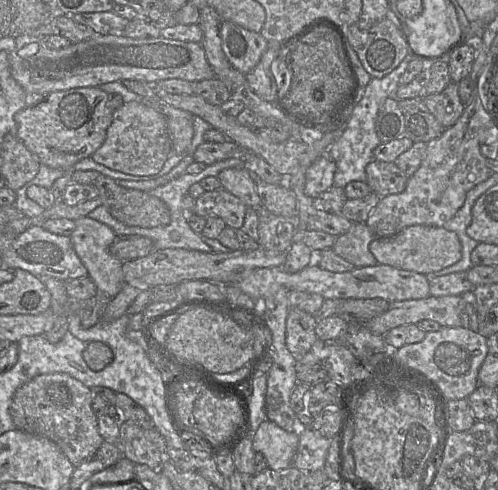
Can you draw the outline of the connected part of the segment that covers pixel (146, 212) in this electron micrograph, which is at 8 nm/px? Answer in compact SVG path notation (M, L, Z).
M103 174L94 180L92 185L98 191L101 205L106 207L112 217L127 226L152 228L170 223L170 212L166 204L145 191L121 187L114 179Z

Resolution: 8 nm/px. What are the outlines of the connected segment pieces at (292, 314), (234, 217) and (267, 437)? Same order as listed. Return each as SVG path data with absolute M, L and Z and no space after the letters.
M290 308L286 319L286 345L296 357L305 355L317 341L314 315Z
M220 187L214 191L204 191L195 199L193 214L201 217L217 216L227 227L237 230L242 228L246 209L239 198Z
M266 419L255 431L252 447L265 456L270 469L282 470L293 466L298 441L297 431L286 431Z

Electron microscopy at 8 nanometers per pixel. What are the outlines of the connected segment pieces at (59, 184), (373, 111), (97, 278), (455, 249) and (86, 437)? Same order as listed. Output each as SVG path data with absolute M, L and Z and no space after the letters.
M79 87L52 92L36 105L25 107L14 115L15 135L40 164L65 170L48 189L53 204L63 201L65 188L71 183L73 166L91 155L103 144L112 121L108 94L99 87Z
M409 51L408 55L392 72L382 78L372 78L365 88L359 90L351 115L339 132L338 138L326 153L336 165L332 187L344 188L352 181L366 182L366 166L374 159L374 149L381 143L375 131L378 111L388 97L394 97L401 75L415 57L417 56Z
M87 216L78 218L74 222L75 228L69 237L76 255L87 269L88 277L95 283L97 291L102 291L113 298L124 285L123 262L109 251L110 245L116 238L115 232L107 225Z
M412 225L385 238L374 238L369 250L379 264L429 274L458 262L462 257L462 245L455 232L443 226Z
M40 374L16 390L9 413L16 429L51 439L76 467L105 441L98 430L98 417L92 410L92 398L91 388L69 374Z

